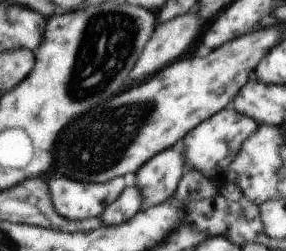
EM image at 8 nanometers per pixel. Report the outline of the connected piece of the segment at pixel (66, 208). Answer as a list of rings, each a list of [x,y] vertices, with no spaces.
[[[67,177],[55,179],[51,192],[61,215],[71,220],[87,220],[103,216],[127,189],[124,177],[110,183],[84,183]]]

